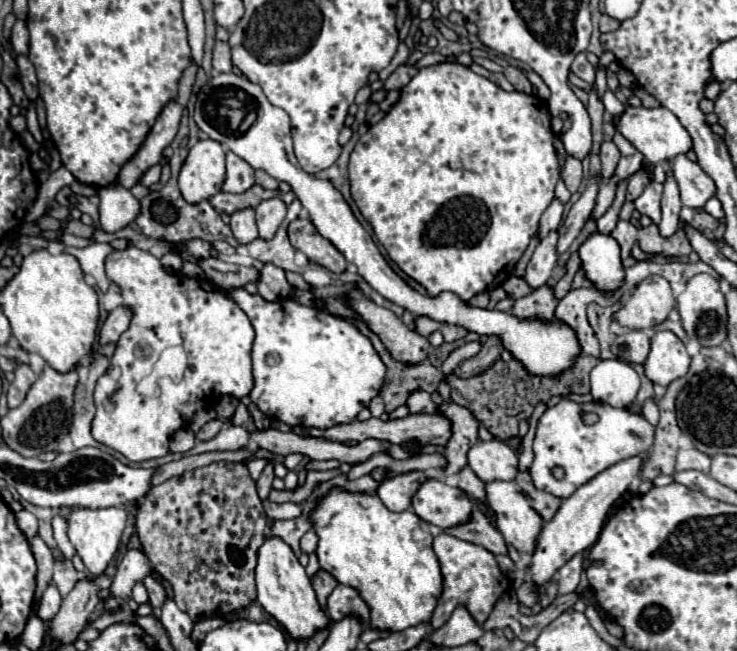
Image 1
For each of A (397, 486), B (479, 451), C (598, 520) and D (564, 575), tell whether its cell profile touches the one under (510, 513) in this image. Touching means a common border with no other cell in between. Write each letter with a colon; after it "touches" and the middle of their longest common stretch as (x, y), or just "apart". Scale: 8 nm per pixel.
A: apart
B: touches (499, 480)
C: touches (537, 537)
D: apart

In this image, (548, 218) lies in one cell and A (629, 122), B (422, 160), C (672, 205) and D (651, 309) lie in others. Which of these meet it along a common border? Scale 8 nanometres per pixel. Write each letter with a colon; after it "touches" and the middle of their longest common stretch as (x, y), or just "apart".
A: apart
B: touches (541, 215)
C: apart
D: apart

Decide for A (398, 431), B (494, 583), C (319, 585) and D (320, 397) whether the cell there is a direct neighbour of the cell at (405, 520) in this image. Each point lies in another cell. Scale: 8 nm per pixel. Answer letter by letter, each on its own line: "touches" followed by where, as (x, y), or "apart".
A: apart
B: touches (441, 575)
C: touches (330, 574)
D: apart

